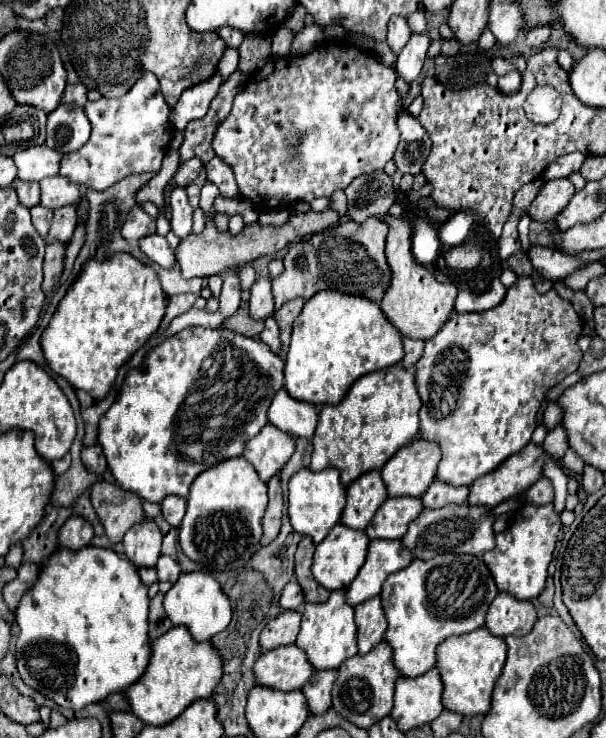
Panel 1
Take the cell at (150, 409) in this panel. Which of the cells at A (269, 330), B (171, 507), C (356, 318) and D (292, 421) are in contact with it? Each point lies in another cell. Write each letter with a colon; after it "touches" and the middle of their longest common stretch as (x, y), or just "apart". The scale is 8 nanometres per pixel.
A: touches (268, 346)
B: touches (172, 494)
C: touches (282, 372)
D: touches (270, 404)

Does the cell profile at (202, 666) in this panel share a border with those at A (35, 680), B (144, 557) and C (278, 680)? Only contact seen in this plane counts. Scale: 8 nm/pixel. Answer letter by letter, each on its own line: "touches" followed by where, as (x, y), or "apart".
A: touches (145, 668)
B: apart
C: apart

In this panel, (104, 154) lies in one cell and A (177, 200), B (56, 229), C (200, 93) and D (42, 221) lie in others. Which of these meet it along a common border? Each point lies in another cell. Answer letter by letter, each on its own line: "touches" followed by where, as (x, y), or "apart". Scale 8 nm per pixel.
A: apart
B: apart
C: touches (169, 120)
D: apart

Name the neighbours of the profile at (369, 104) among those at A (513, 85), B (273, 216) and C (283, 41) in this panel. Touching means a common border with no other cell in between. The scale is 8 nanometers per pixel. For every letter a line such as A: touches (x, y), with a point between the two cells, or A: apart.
A: apart
B: touches (273, 208)
C: touches (281, 56)

